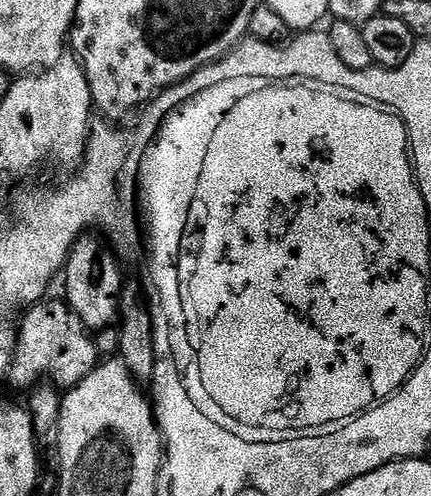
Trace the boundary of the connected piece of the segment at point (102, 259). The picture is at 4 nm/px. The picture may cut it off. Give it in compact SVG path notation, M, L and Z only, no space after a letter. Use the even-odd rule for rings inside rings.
M83 234L66 260L64 277L66 276L65 303L70 305L79 324L91 333L97 334L104 328L111 327L119 319L120 305L124 291L122 272L114 261L114 256L106 252L106 248L94 237L94 234Z

